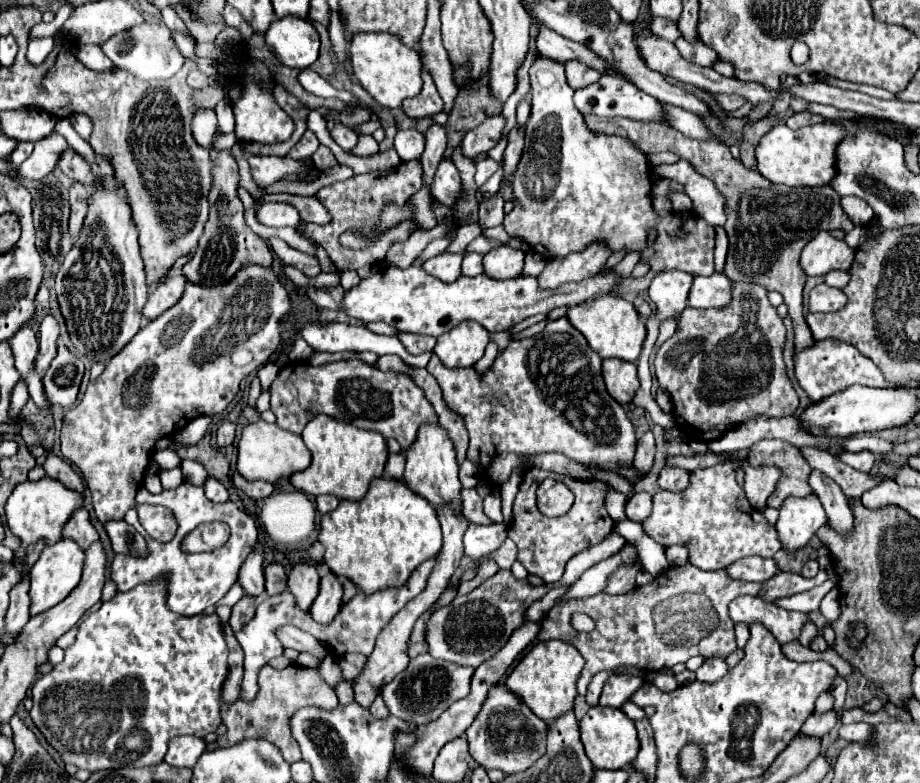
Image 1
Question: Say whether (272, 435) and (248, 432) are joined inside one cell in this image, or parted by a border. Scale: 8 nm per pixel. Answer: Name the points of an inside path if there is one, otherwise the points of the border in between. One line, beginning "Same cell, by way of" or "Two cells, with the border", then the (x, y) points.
Same cell, by way of (260, 435)

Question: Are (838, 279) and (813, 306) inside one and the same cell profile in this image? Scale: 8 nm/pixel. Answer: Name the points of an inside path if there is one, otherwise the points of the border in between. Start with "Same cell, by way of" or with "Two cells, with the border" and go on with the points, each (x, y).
Two cells, with the border (823, 282), (826, 283), (828, 286), (843, 289)

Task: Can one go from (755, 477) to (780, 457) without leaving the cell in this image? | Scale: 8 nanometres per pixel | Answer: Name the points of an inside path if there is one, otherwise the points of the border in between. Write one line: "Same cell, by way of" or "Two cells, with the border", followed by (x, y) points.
Two cells, with the border (746, 460), (754, 468), (771, 466), (779, 468), (779, 471), (782, 473), (775, 492), (772, 492), (772, 495), (767, 499), (767, 507)

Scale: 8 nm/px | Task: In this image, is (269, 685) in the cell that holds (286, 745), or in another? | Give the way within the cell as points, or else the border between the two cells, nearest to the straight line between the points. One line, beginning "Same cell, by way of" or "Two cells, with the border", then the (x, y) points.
Same cell, by way of (269, 697)

